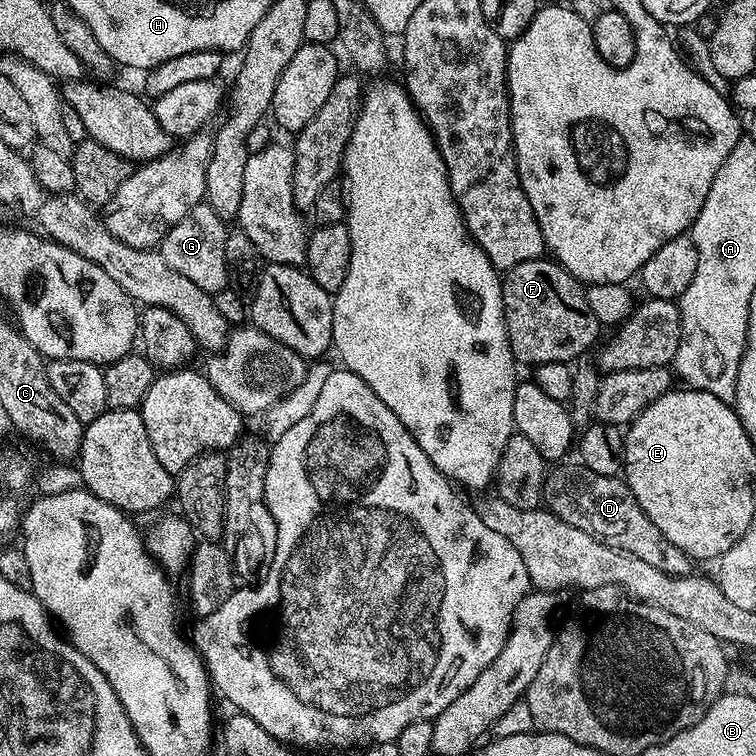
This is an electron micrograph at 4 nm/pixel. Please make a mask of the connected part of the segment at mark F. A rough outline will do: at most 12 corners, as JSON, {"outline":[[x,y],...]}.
{"outline":[[555,259],[500,285],[521,365],[579,361],[602,332]]}

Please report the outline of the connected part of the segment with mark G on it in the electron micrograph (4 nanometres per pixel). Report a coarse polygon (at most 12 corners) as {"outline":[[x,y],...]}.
{"outline":[[201,202],[158,245],[194,286],[229,287],[229,229]]}

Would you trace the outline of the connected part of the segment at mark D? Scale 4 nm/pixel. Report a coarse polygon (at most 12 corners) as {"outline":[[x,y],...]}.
{"outline":[[620,476],[544,478],[547,511],[611,548],[687,576],[690,557]]}

